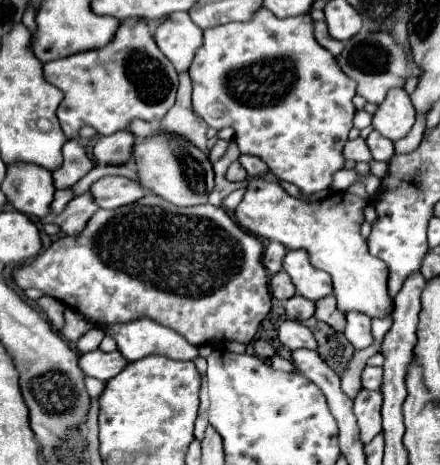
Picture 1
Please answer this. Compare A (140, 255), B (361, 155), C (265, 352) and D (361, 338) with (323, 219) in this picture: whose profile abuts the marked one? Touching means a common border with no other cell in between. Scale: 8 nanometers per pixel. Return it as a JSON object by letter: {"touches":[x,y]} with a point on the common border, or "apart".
{"A":{"touches":[245,230]},"B":"apart","C":"apart","D":{"touches":[360,313]}}

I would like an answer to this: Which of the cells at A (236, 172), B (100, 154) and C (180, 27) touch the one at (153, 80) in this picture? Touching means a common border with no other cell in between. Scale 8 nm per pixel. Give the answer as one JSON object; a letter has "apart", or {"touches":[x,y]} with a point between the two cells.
{"A":"apart","B":{"touches":[113,133]},"C":{"touches":[163,53]}}

